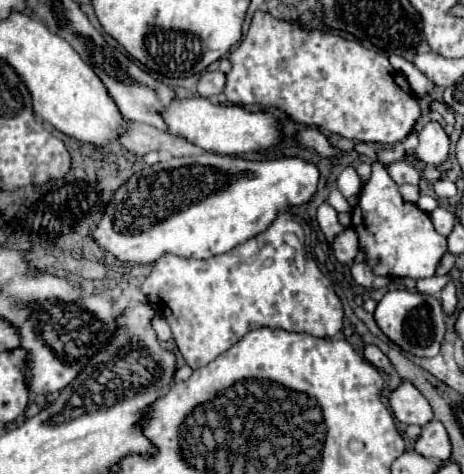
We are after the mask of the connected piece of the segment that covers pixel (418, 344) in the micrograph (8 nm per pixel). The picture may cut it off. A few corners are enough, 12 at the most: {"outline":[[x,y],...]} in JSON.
{"outline":[[388,291],[374,319],[416,357],[434,357],[446,333],[436,295]]}

